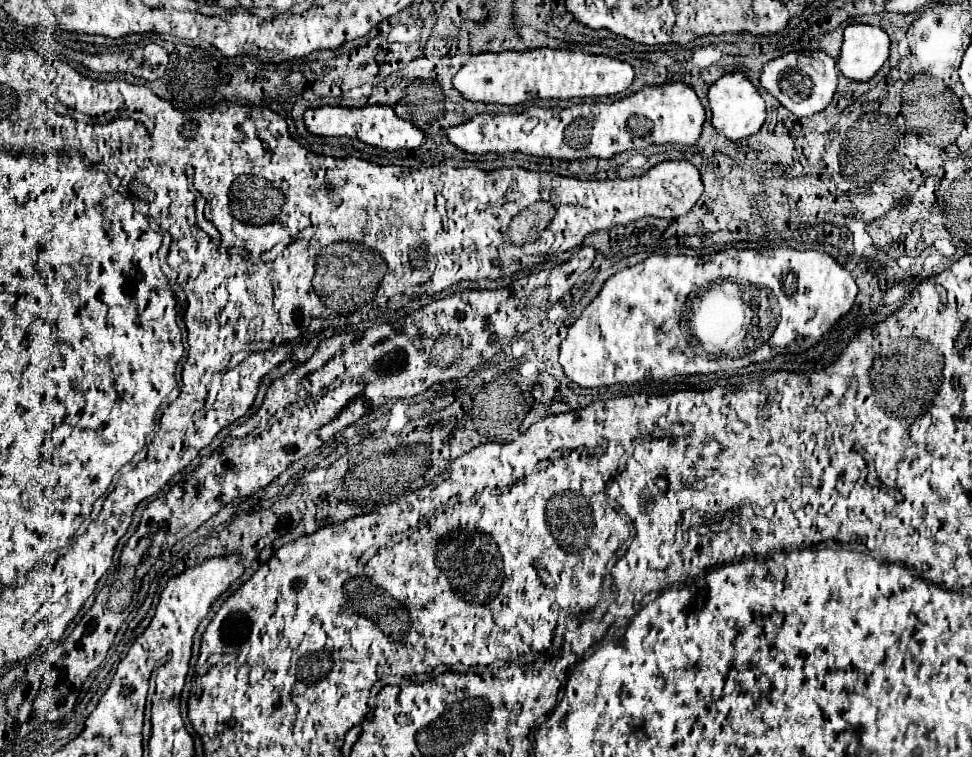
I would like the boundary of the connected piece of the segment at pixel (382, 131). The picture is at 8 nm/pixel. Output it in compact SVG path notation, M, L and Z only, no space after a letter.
M320 106L304 112L304 124L310 134L316 136L348 136L358 138L370 146L382 150L414 150L424 142L424 134L410 122L398 118L392 108L366 106L366 108L342 108L342 106Z

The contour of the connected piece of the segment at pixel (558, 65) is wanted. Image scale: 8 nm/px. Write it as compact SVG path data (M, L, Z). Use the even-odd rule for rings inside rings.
M528 50L528 52L484 52L474 54L454 76L452 86L470 102L490 102L516 106L526 100L546 98L546 100L566 100L566 98L586 98L586 96L614 96L634 82L634 68L628 62L594 56L570 50Z

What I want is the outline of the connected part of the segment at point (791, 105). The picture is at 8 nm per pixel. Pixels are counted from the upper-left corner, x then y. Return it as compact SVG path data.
M790 52L778 60L764 66L760 82L768 94L772 94L784 108L788 108L798 118L812 116L830 106L832 96L838 88L838 68L836 60L826 52Z

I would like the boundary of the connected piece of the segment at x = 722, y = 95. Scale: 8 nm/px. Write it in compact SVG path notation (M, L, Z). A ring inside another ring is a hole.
M724 74L708 90L708 102L712 110L712 126L732 140L742 140L756 134L766 120L766 104L756 86L742 74Z

